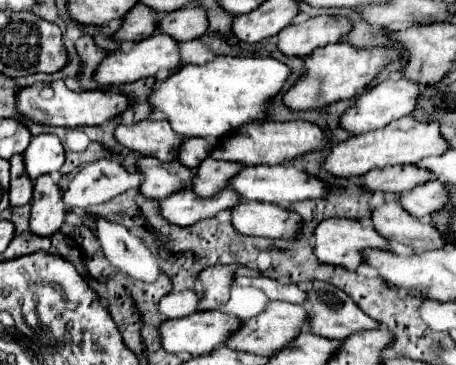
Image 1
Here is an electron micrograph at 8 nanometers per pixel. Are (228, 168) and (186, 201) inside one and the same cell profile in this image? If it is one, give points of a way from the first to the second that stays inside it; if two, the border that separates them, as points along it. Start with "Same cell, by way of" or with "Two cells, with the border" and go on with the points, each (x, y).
Two cells, with the border (186, 187), (189, 191), (194, 192), (194, 194), (205, 198), (225, 190), (226, 186)

